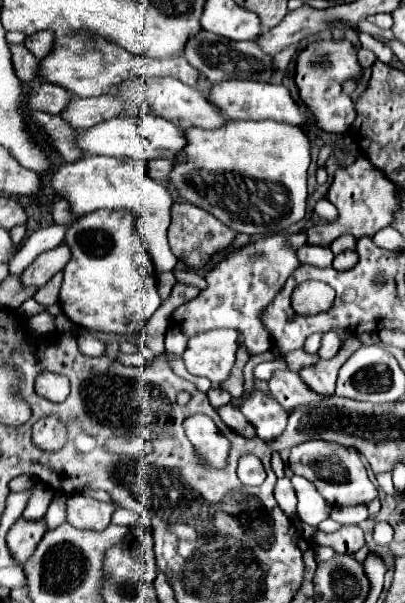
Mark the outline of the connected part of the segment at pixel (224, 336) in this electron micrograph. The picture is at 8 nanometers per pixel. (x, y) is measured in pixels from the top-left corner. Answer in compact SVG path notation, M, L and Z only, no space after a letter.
M213 329L189 339L183 361L191 375L207 377L213 385L221 385L233 367L235 351L237 331Z

